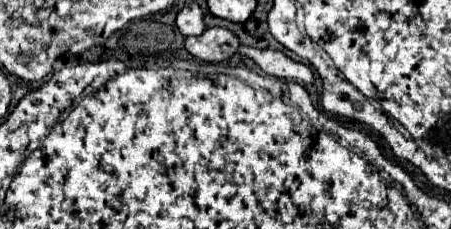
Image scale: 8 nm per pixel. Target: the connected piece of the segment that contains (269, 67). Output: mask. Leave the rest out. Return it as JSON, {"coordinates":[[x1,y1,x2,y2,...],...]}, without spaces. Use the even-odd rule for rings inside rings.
{"coordinates":[[239,47,239,53,253,59,267,75,279,79,291,79,301,85,313,83,313,73,307,65,289,59,283,51,273,49,253,49,253,47]]}

